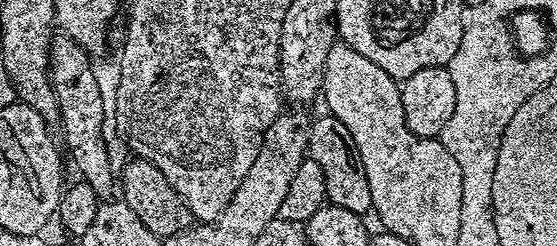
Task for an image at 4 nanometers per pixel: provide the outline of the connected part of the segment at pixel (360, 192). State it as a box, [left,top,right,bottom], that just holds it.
[307,114,372,217]

